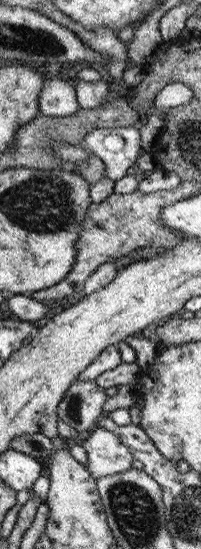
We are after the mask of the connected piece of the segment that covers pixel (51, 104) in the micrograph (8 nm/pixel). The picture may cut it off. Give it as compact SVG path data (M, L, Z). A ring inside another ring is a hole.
M44 79L39 93L39 111L43 116L67 116L81 110L75 88L61 79Z

